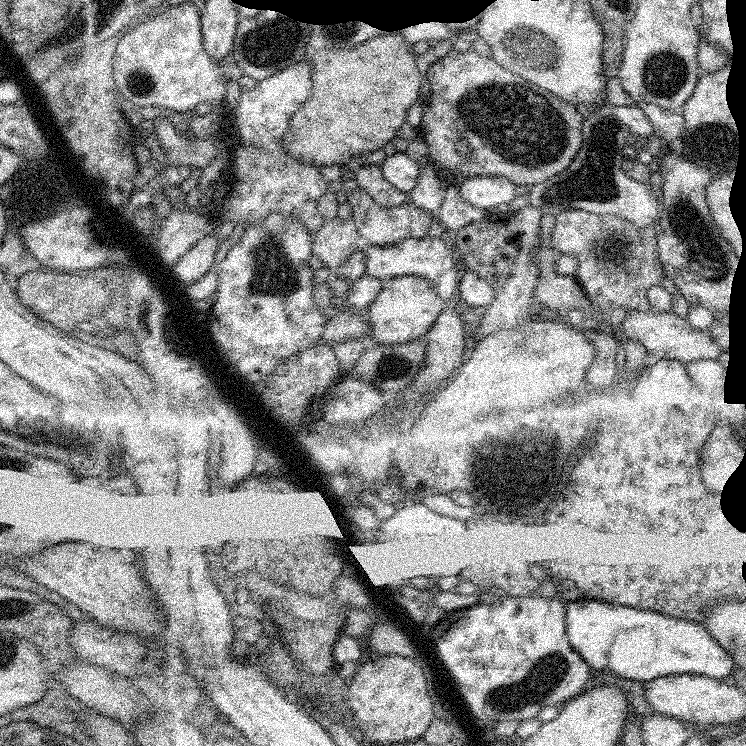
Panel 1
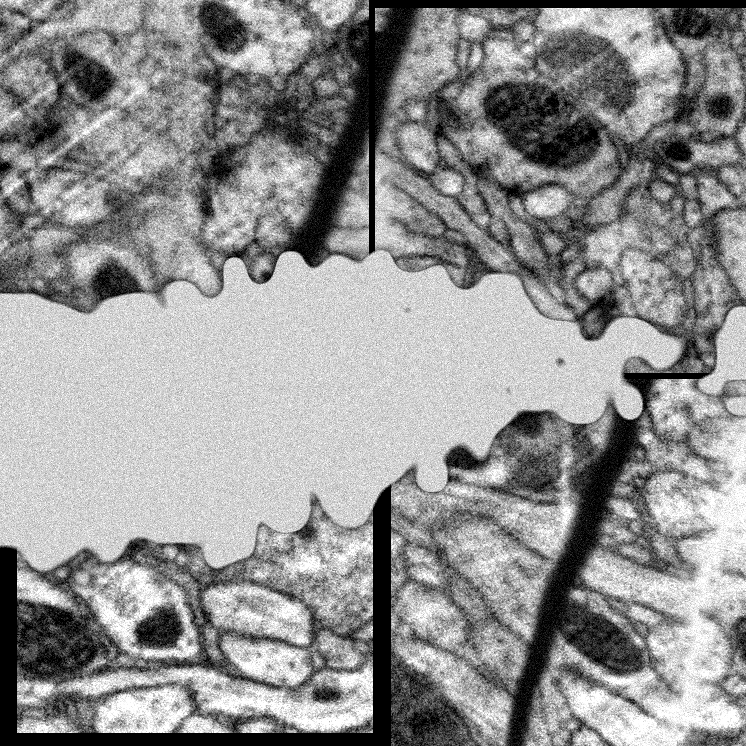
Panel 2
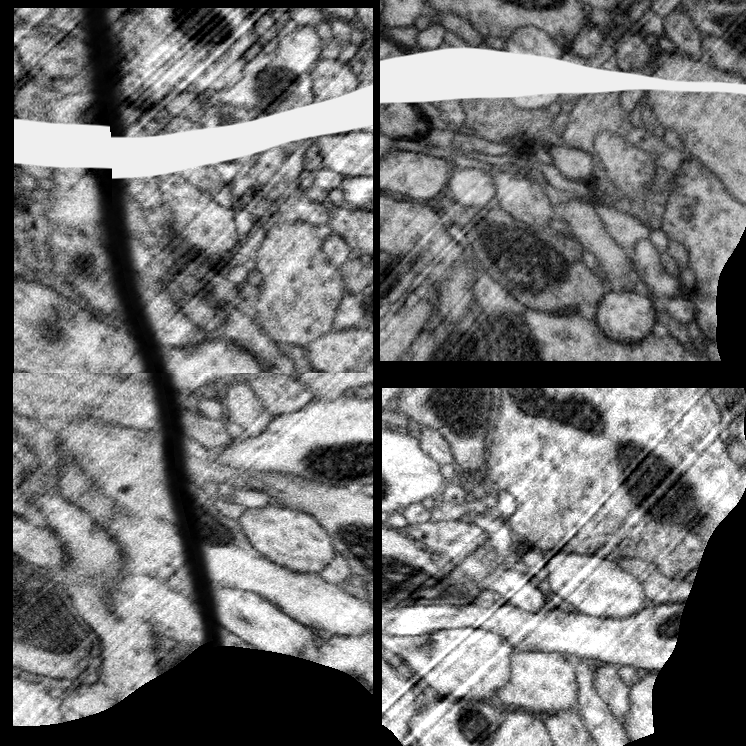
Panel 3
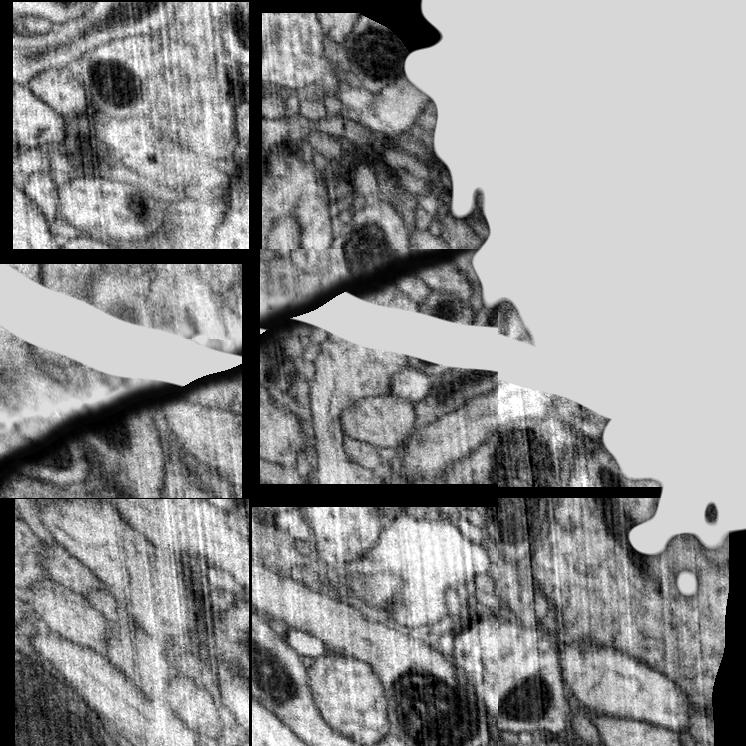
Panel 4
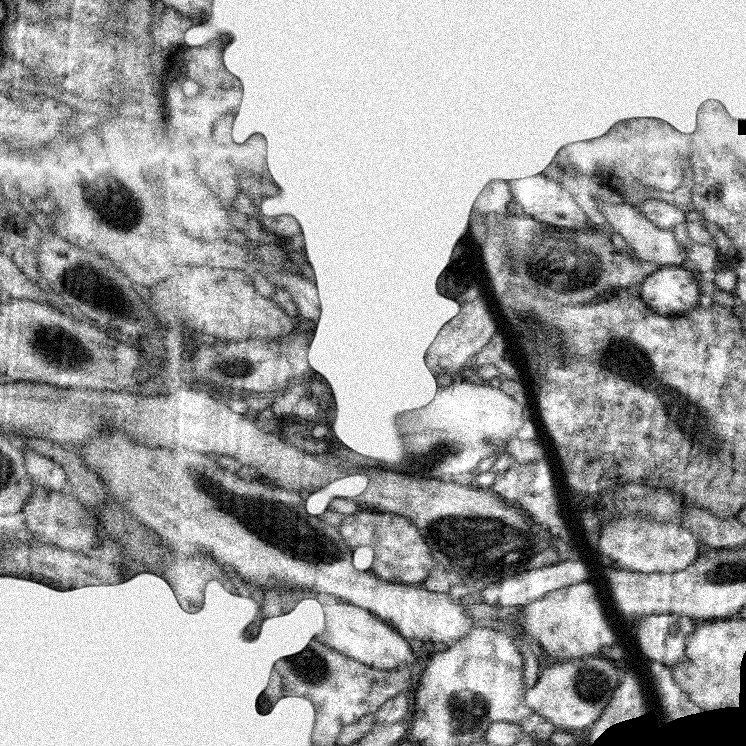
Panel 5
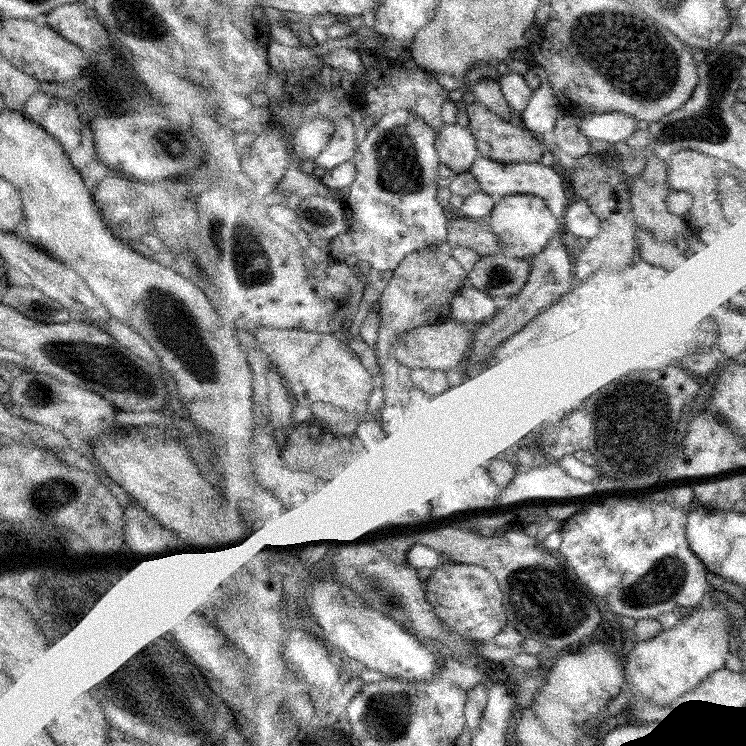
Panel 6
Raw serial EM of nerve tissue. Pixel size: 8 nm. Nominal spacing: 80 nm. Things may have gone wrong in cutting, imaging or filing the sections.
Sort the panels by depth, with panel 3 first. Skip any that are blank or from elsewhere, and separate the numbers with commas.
3, 5, 2, 4, 6, 1

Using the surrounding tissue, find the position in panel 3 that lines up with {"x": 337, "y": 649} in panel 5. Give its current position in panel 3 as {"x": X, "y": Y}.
{"x": 230, "y": 627}

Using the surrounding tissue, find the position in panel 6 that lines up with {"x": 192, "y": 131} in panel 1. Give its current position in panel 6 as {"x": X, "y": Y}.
{"x": 329, "y": 39}

